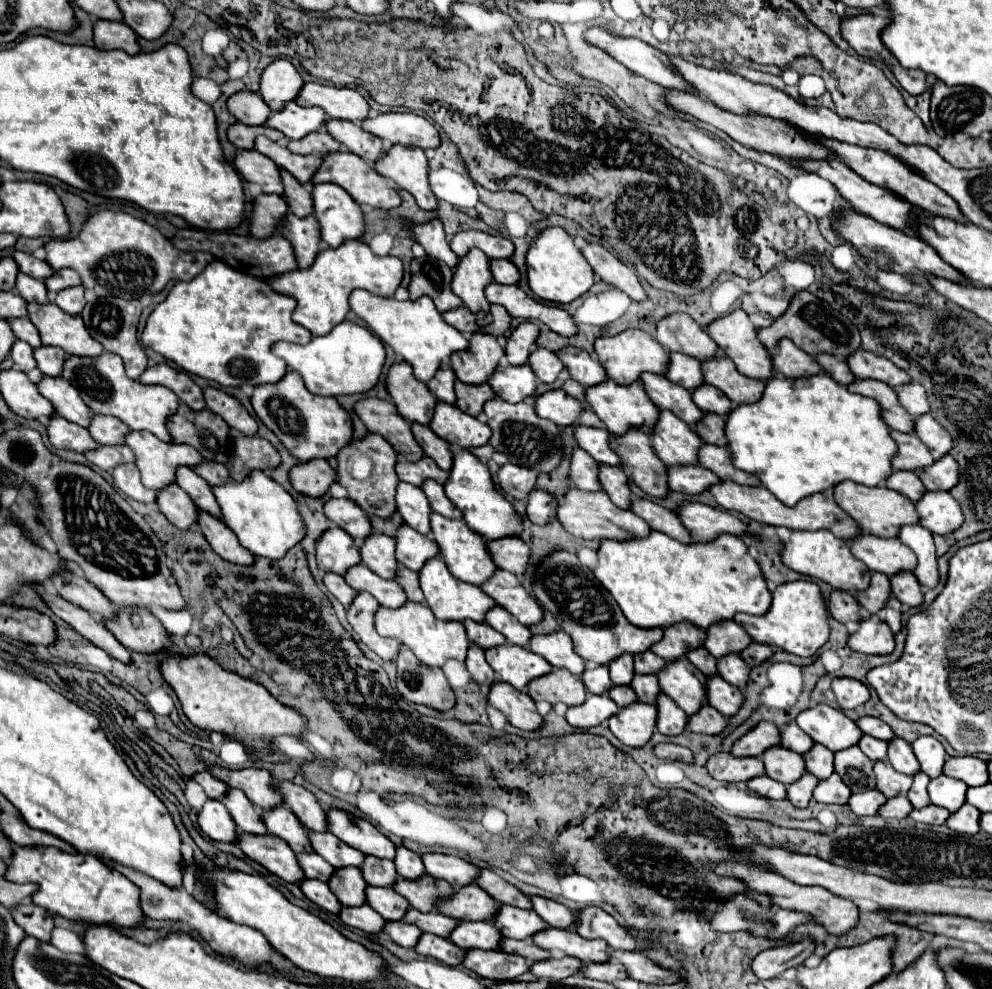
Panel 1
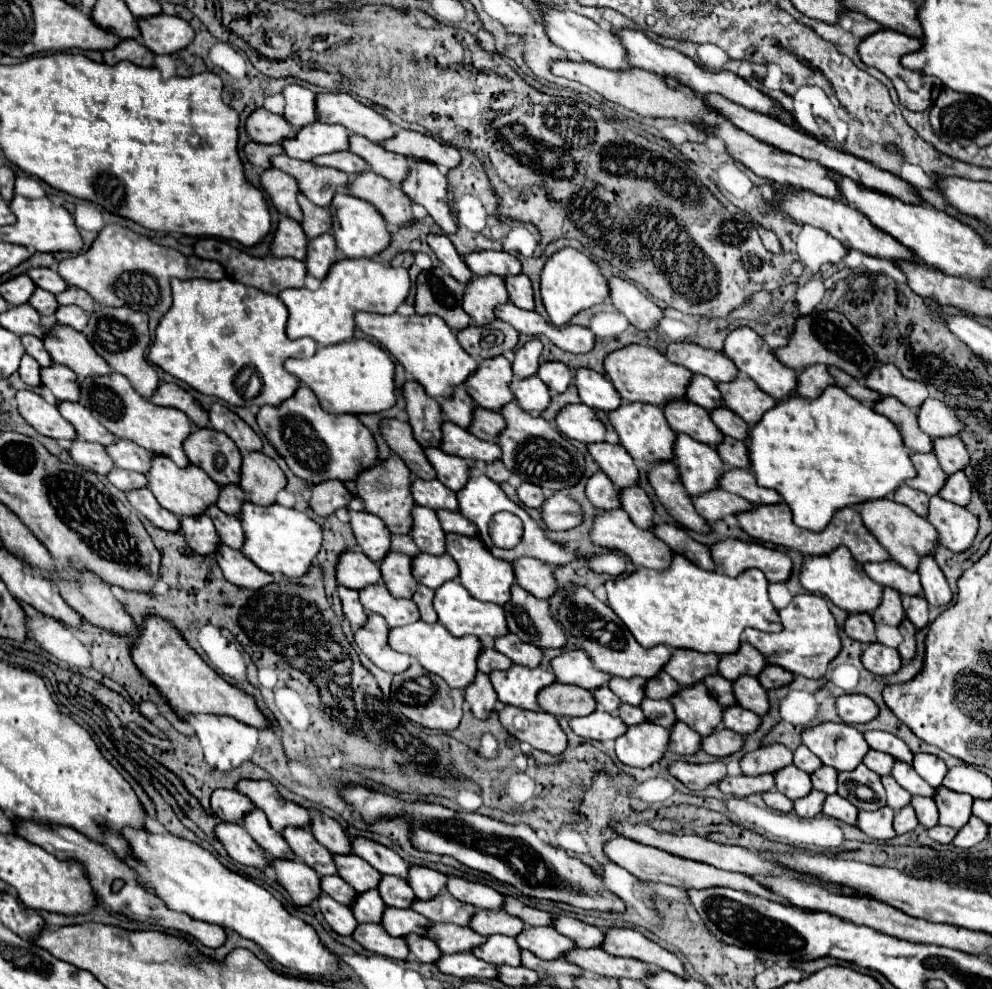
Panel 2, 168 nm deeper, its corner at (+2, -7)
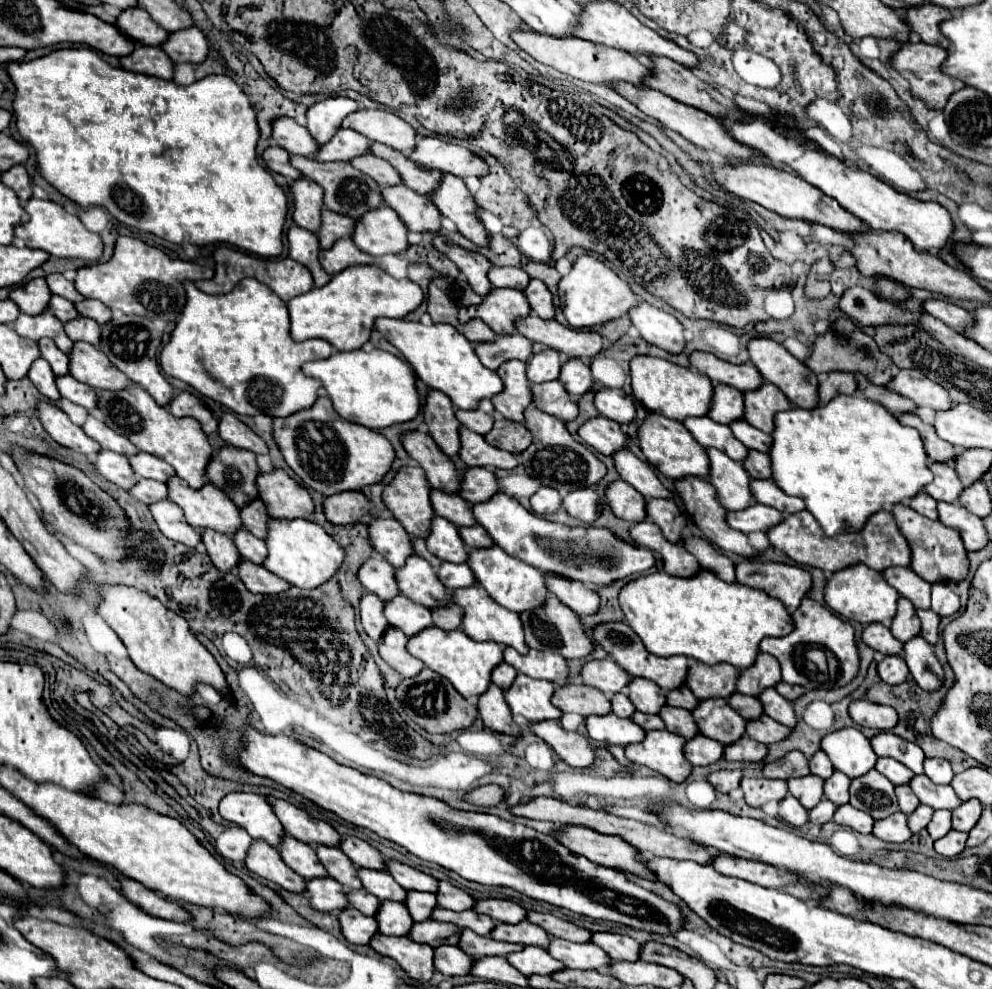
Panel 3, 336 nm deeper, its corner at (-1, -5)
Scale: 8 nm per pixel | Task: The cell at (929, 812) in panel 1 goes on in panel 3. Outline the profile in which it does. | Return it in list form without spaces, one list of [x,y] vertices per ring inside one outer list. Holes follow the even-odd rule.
[[[949,830],[943,838],[935,840],[935,850],[945,858],[955,858],[965,848],[965,840],[967,840],[967,832]]]

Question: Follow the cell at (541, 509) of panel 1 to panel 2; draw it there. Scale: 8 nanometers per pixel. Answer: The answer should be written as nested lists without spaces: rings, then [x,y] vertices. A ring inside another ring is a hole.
[[[554,492],[546,498],[542,506],[542,516],[548,530],[570,530],[582,524],[582,508],[580,504],[562,492]]]

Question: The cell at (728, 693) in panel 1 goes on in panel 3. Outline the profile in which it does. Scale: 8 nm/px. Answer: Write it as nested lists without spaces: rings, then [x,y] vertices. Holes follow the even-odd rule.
[[[763,714],[763,716],[759,716],[757,720],[747,720],[745,734],[747,734],[749,738],[757,740],[757,742],[773,744],[773,742],[779,742],[779,740],[787,738],[787,736],[789,736],[789,728]]]

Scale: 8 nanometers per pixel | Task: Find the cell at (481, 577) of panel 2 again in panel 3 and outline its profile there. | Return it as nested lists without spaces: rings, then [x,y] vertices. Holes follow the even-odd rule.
[[[489,546],[489,548],[469,548],[469,558],[467,564],[475,576],[475,580],[487,590],[487,594],[499,602],[501,606],[505,606],[507,610],[513,612],[523,612],[523,610],[531,610],[543,604],[545,600],[545,584],[543,584],[543,572],[539,572],[537,568],[505,554],[499,546]]]

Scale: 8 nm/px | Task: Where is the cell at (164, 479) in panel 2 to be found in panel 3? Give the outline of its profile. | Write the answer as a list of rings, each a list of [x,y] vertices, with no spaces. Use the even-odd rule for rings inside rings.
[[[177,474],[171,476],[167,480],[167,490],[169,490],[169,500],[175,502],[183,514],[185,514],[185,520],[193,526],[193,528],[213,528],[217,532],[223,532],[227,536],[233,536],[239,528],[241,528],[241,518],[237,518],[237,506],[217,488],[213,486],[211,482],[203,484],[203,488],[195,490],[191,488],[185,480],[181,480]]]

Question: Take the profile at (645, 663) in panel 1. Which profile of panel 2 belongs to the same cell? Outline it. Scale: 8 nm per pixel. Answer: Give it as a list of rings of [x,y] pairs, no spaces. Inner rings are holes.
[[[660,672],[656,678],[648,680],[646,684],[646,696],[650,696],[652,700],[668,700],[678,690],[680,690],[680,684],[676,680],[670,680],[666,672]]]

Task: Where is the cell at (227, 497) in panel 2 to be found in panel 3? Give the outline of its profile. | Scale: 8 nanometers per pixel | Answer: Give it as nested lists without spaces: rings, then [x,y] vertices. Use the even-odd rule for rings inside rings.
[[[259,498],[247,502],[243,508],[239,508],[239,516],[241,516],[243,528],[247,528],[257,538],[265,538],[265,522],[269,516],[265,510],[265,504]]]

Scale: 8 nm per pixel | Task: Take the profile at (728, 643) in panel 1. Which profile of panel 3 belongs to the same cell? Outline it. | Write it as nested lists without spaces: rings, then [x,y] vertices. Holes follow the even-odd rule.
[[[759,652],[753,666],[741,670],[737,678],[737,692],[749,694],[749,696],[759,696],[761,690],[775,686],[781,682],[781,668],[777,658]]]

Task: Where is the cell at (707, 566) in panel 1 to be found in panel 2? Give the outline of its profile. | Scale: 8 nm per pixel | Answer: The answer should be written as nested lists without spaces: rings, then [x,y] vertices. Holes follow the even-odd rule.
[[[674,554],[668,570],[638,570],[624,580],[606,582],[612,610],[644,648],[666,644],[670,648],[696,650],[702,654],[734,654],[742,644],[742,632],[756,628],[780,632],[778,610],[768,598],[768,580],[760,570],[748,570],[738,578],[722,572],[706,572]]]

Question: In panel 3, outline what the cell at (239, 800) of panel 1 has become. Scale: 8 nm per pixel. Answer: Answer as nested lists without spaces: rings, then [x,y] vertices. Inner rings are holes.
[[[283,834],[277,850],[279,850],[283,862],[287,866],[291,866],[303,878],[309,880],[309,878],[315,878],[315,876],[319,876],[319,878],[327,876],[325,868],[321,866],[319,858],[315,856],[315,850],[309,844],[299,842],[293,836],[289,836],[289,834]]]

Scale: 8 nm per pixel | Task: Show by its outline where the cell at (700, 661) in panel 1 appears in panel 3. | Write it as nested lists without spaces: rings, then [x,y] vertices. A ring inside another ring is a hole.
[[[739,692],[731,694],[729,700],[727,700],[727,704],[729,704],[735,712],[739,712],[745,720],[759,718],[759,716],[763,714],[763,710],[761,710],[761,702],[759,702],[757,698],[749,698],[749,696],[739,694]]]

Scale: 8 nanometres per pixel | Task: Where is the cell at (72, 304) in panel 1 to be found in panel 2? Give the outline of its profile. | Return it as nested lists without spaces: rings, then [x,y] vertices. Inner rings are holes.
[[[60,306],[54,316],[56,316],[58,324],[70,326],[70,328],[74,328],[78,332],[82,332],[86,328],[86,324],[88,324],[88,314],[78,306]]]

